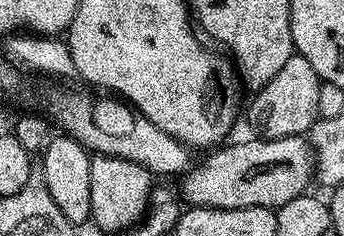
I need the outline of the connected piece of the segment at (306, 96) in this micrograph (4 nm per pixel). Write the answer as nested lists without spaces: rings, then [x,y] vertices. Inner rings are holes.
[[[297,51],[280,67],[279,73],[262,89],[253,94],[250,101],[250,125],[263,141],[268,139],[284,139],[285,137],[301,137],[309,134],[314,122],[318,120],[318,104],[320,103],[320,87],[323,81],[316,75],[312,63],[304,59]]]

